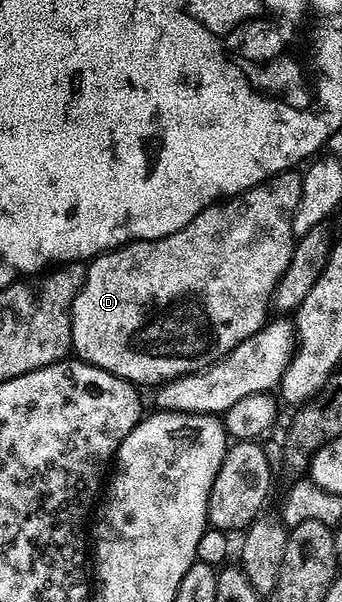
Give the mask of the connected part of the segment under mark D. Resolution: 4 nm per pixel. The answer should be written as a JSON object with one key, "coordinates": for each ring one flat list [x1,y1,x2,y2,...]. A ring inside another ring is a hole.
{"coordinates":[[292,169,283,171,281,175,274,175,264,183,259,183,257,187,251,187,238,195,229,195,210,204,194,217,194,221,190,221,190,225,178,229,178,233,170,233,161,239,138,239,134,243,125,243,123,247,106,251,91,260,84,273,84,283,72,298,72,351,84,362,93,363,98,369,106,369,106,373,114,373,127,383,159,385,167,383,169,379,176,379,180,375,188,375,191,371,207,367,223,355,229,355,242,341,259,331,269,318,272,294,286,265,290,265,292,256,294,236,291,221,298,205,299,193,302,192,301,176,294,172]]}

